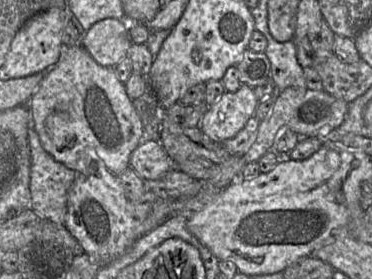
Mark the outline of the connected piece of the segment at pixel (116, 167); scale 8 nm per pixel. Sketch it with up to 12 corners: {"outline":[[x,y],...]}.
{"outline":[[64,46],[28,102],[42,147],[115,175],[144,140],[114,68]]}

